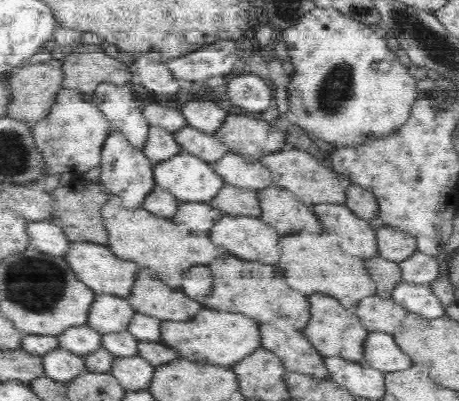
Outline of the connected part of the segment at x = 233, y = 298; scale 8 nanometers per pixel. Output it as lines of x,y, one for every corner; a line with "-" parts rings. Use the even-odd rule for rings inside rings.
232,254
220,255
208,266
212,270
211,275
214,290
210,298
204,298
204,306
214,310
226,310
226,312
242,312
258,322
270,322
280,316
289,317
294,320
296,330
303,329
310,319
310,304
307,295
294,292
288,288
284,276
274,268
258,262
246,262
-
274,302
274,306
270,306

